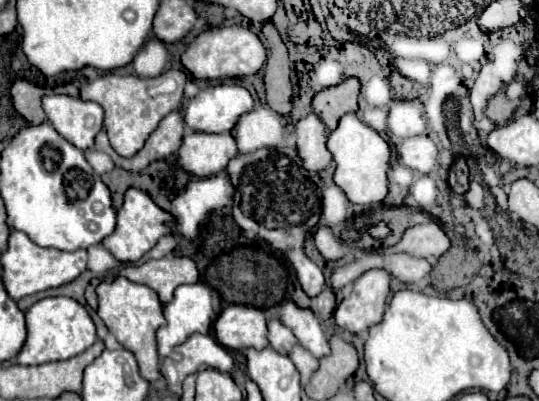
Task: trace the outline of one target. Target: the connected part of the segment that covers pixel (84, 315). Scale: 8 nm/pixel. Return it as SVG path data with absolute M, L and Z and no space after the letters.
M66 296L44 298L32 304L30 310L26 312L26 326L28 326L28 338L16 356L16 362L22 366L24 364L38 366L56 360L68 360L72 356L78 356L96 342L96 326L90 314L82 304Z

